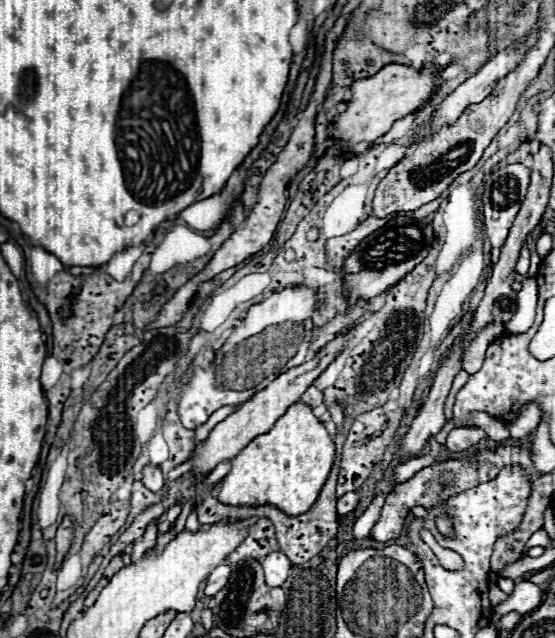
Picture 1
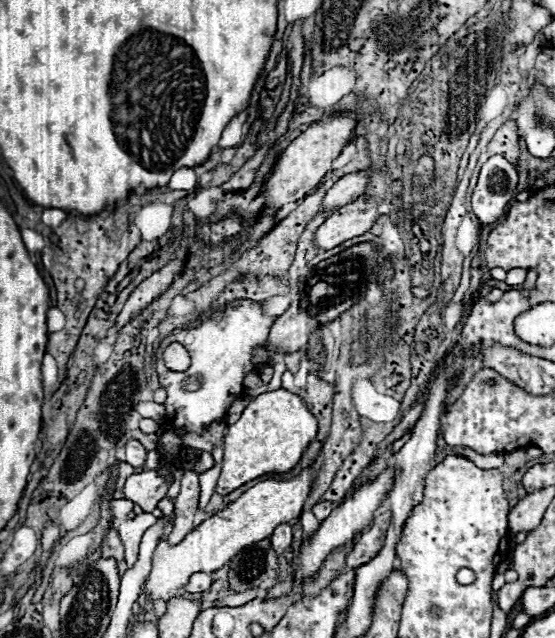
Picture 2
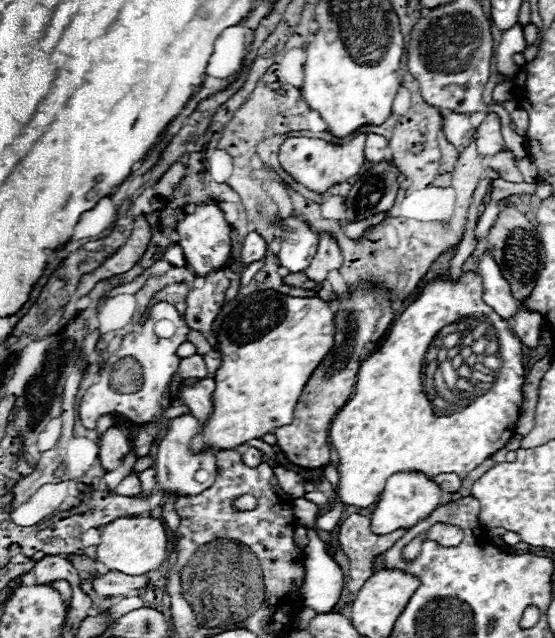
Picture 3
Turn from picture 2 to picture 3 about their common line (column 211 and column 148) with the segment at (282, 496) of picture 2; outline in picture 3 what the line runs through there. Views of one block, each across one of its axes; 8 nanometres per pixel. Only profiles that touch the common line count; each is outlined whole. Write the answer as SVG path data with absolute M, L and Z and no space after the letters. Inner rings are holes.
M122 516L106 524L102 530L102 540L96 550L96 562L100 562L108 572L124 574L148 574L158 570L168 558L168 536L166 528L156 518L134 518Z

